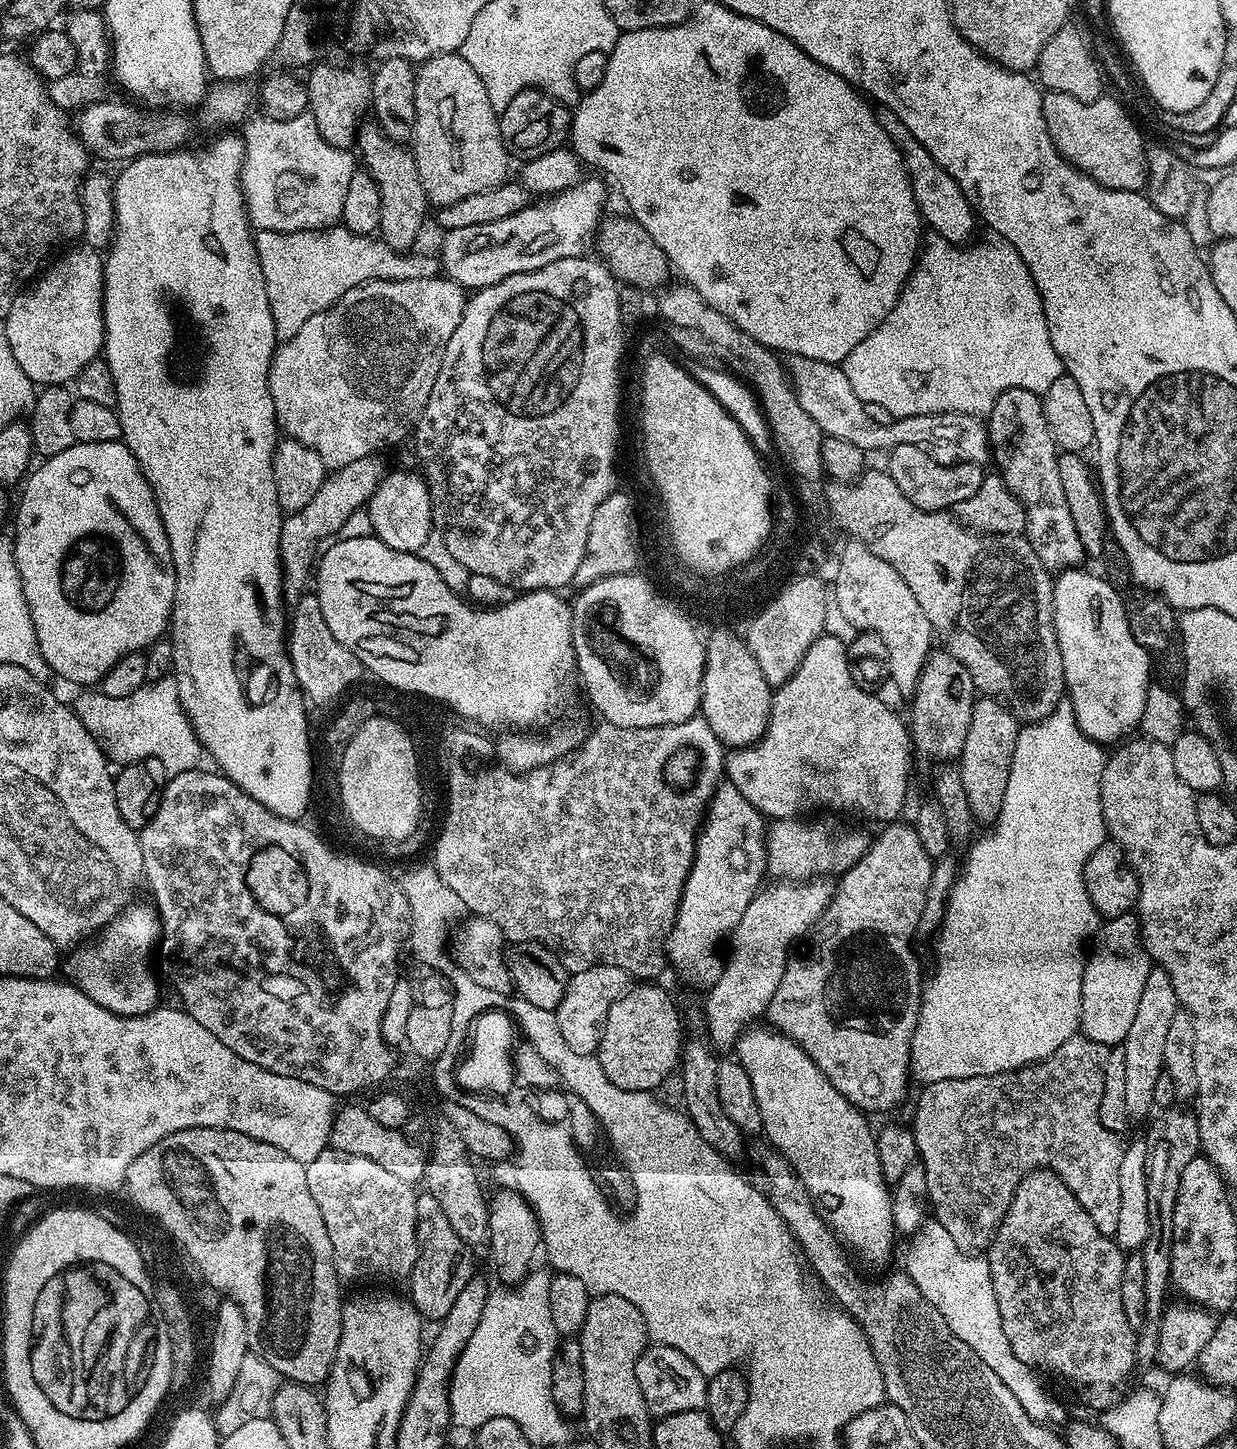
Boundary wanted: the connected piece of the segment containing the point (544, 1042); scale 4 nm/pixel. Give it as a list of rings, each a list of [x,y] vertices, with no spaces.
[[[491,996],[488,1000],[492,1004],[504,1003],[512,1008],[512,1012],[520,1015],[520,1020],[524,1023],[525,1037],[532,1039],[530,1044],[531,1051],[542,1054],[544,1058],[552,1061],[552,1064],[559,1068],[559,1074],[562,1078],[566,1078],[567,1085],[571,1085],[575,1092],[591,1105],[592,1109],[600,1115],[601,1126],[606,1126],[606,1116],[604,1116],[604,1108],[608,1108],[610,1102],[610,1094],[618,1091],[618,1086],[614,1086],[614,1082],[610,1082],[610,1078],[606,1078],[606,1074],[602,1070],[599,1059],[595,1055],[587,1056],[586,1054],[574,1054],[574,1050],[570,1050],[570,1046],[566,1046],[566,1038],[562,1038],[562,1030],[558,1030],[558,1022],[556,1021],[555,1012],[550,1010],[542,1010],[538,1006],[530,1006],[530,1002],[507,996]]]

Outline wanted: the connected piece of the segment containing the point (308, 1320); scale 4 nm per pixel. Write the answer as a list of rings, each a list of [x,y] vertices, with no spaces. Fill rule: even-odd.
[[[191,1128],[178,1130],[150,1146],[138,1157],[128,1170],[127,1181],[132,1186],[132,1194],[148,1211],[160,1216],[164,1224],[179,1236],[180,1240],[188,1245],[189,1252],[200,1261],[201,1268],[208,1274],[212,1283],[228,1288],[232,1301],[242,1310],[246,1318],[246,1330],[251,1347],[258,1350],[258,1354],[285,1381],[306,1384],[309,1386],[323,1385],[328,1378],[328,1372],[334,1366],[334,1354],[338,1350],[338,1338],[342,1334],[342,1318],[344,1304],[340,1300],[342,1281],[336,1275],[330,1234],[326,1234],[326,1222],[322,1222],[322,1210],[318,1210],[318,1202],[314,1202],[314,1194],[310,1194],[310,1186],[306,1182],[306,1165],[290,1158],[282,1150],[270,1146],[266,1142],[258,1142],[246,1134],[238,1134],[234,1130],[225,1128]]]

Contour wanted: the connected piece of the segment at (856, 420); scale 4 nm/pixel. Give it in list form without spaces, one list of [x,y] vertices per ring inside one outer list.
[[[788,356],[786,371],[796,391],[802,410],[818,422],[825,437],[833,436],[850,442],[865,454],[876,452],[879,448],[891,450],[896,444],[925,448],[940,464],[978,464],[987,465],[990,460],[990,441],[988,426],[981,417],[961,412],[939,412],[938,414],[918,414],[917,416],[898,416],[891,421],[892,432],[888,428],[879,428],[872,421],[869,409],[860,401],[858,394],[850,386],[843,367],[818,362],[814,358]]]

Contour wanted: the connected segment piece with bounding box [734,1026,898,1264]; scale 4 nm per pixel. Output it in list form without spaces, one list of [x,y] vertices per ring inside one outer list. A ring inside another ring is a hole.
[[[749,1026],[740,1033],[734,1045],[735,1059],[739,1060],[740,1065],[746,1070],[746,1074],[750,1074],[750,1086],[754,1086],[754,1098],[758,1102],[758,1110],[762,1114],[762,1129],[763,1135],[768,1135],[768,1140],[773,1149],[779,1152],[780,1155],[788,1159],[788,1165],[800,1175],[800,1180],[806,1186],[806,1190],[810,1194],[813,1204],[816,1206],[816,1211],[832,1233],[836,1235],[841,1244],[849,1253],[860,1252],[860,1256],[868,1264],[884,1264],[892,1256],[892,1239],[898,1236],[898,1231],[895,1226],[895,1220],[892,1217],[892,1199],[893,1193],[890,1191],[890,1185],[885,1180],[882,1174],[882,1166],[878,1162],[878,1150],[876,1149],[876,1132],[874,1128],[868,1125],[869,1117],[861,1112],[859,1108],[848,1101],[842,1094],[838,1094],[838,1090],[834,1090],[834,1086],[830,1086],[830,1078],[826,1078],[826,1074],[822,1074],[822,1070],[818,1070],[818,1066],[799,1048],[792,1039],[782,1035],[780,1032],[773,1030],[771,1027],[763,1026],[764,1028],[756,1028],[760,1026]]]

